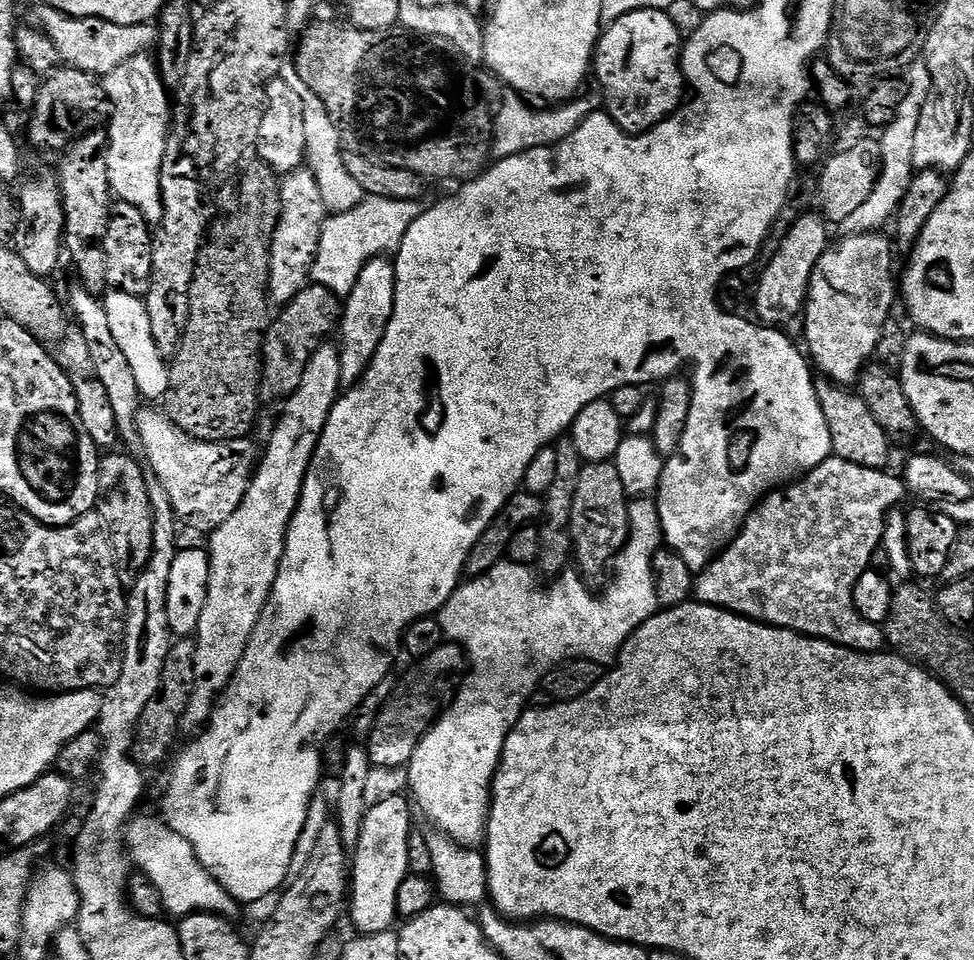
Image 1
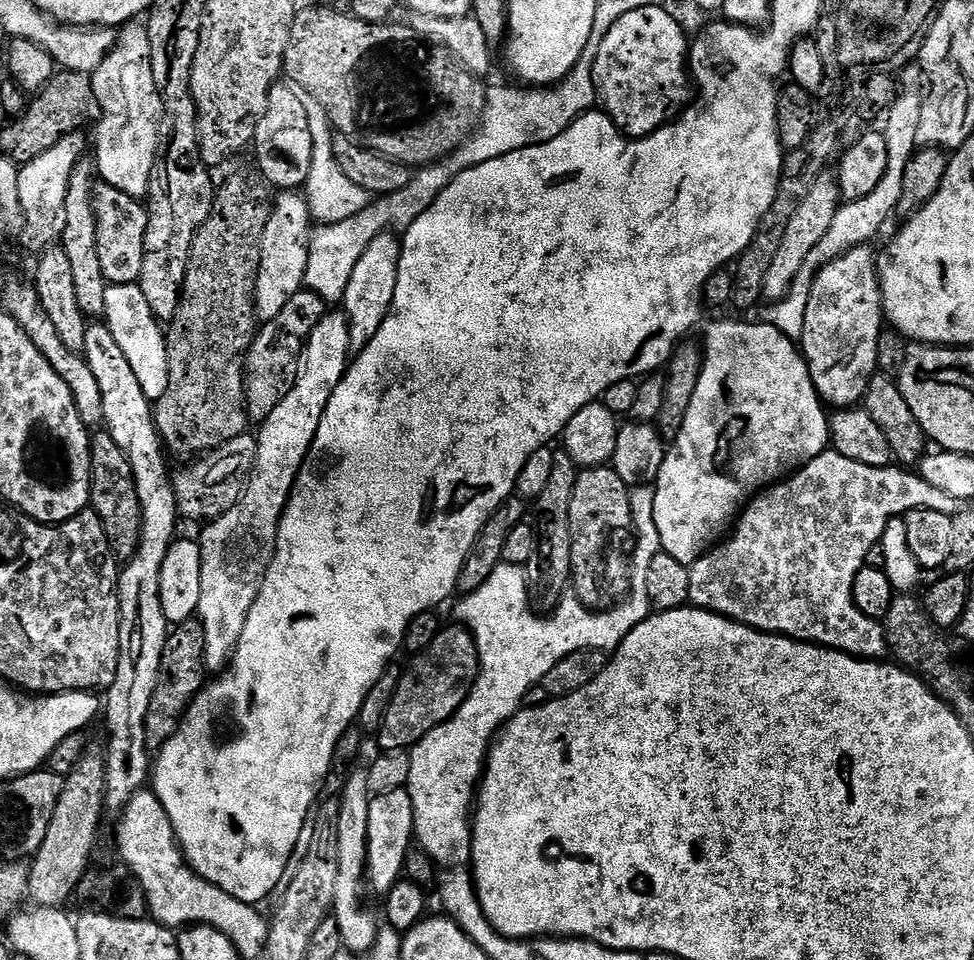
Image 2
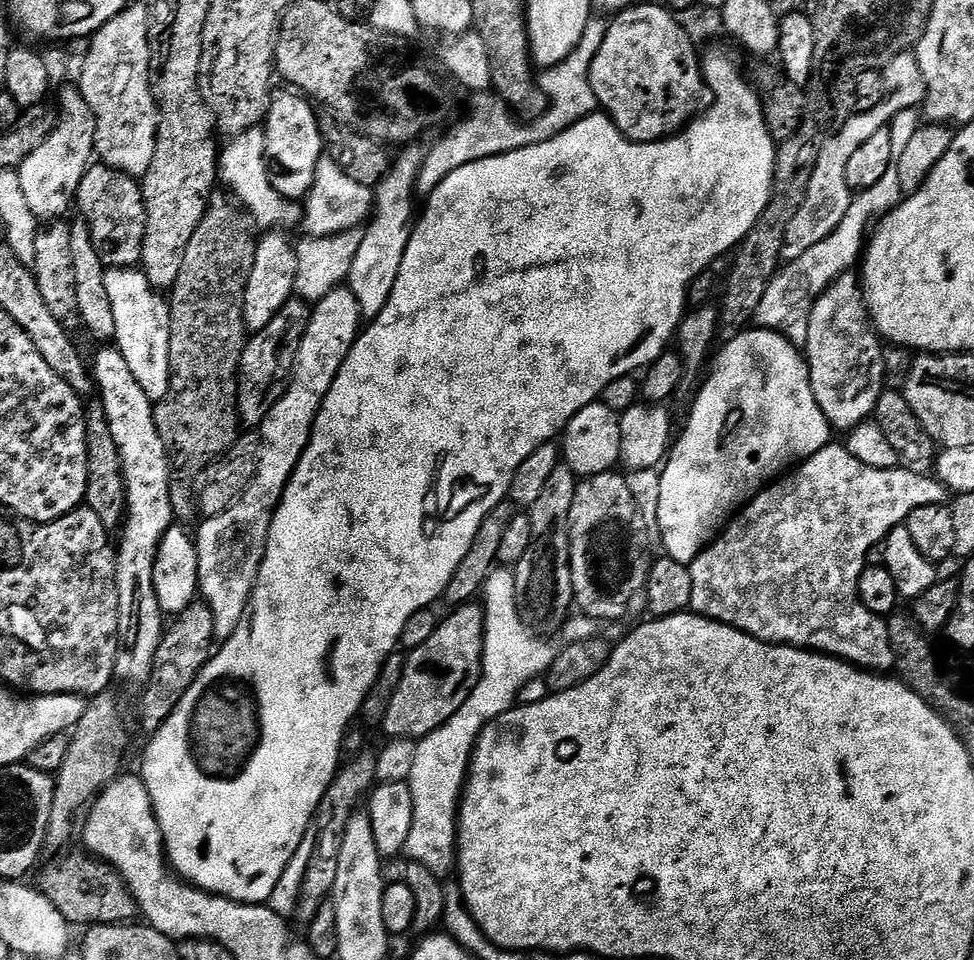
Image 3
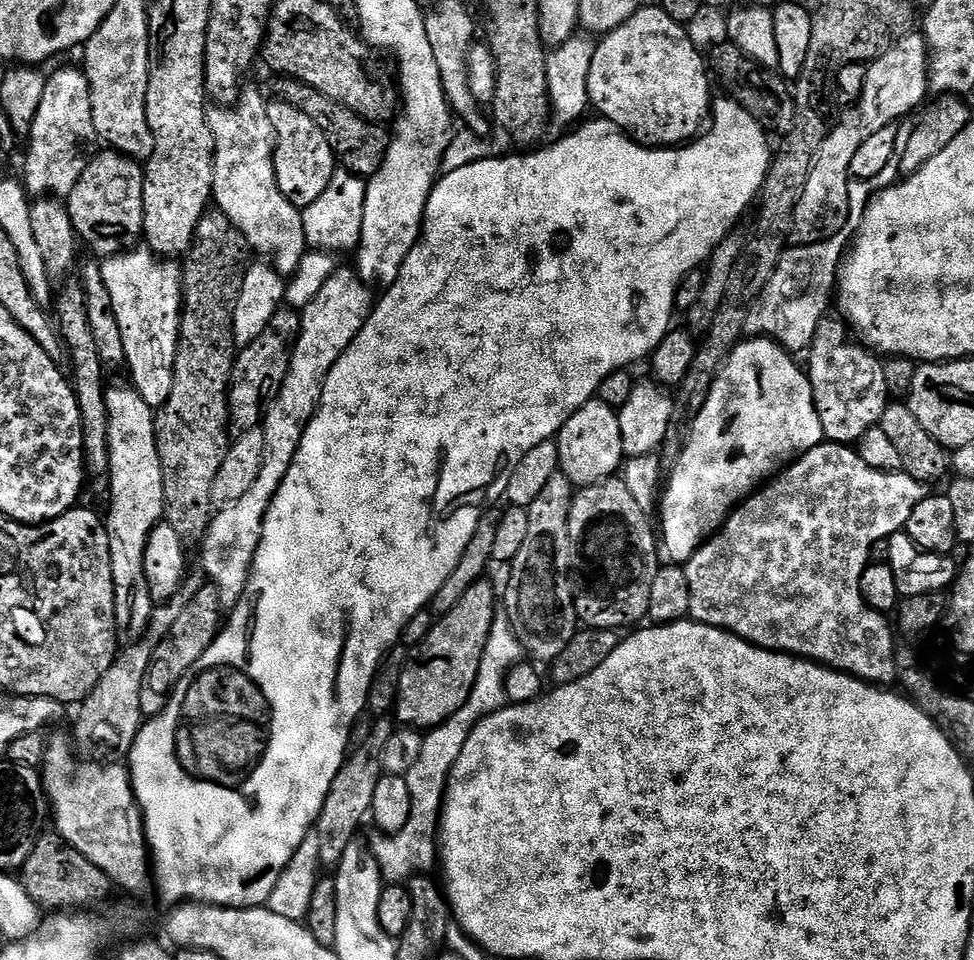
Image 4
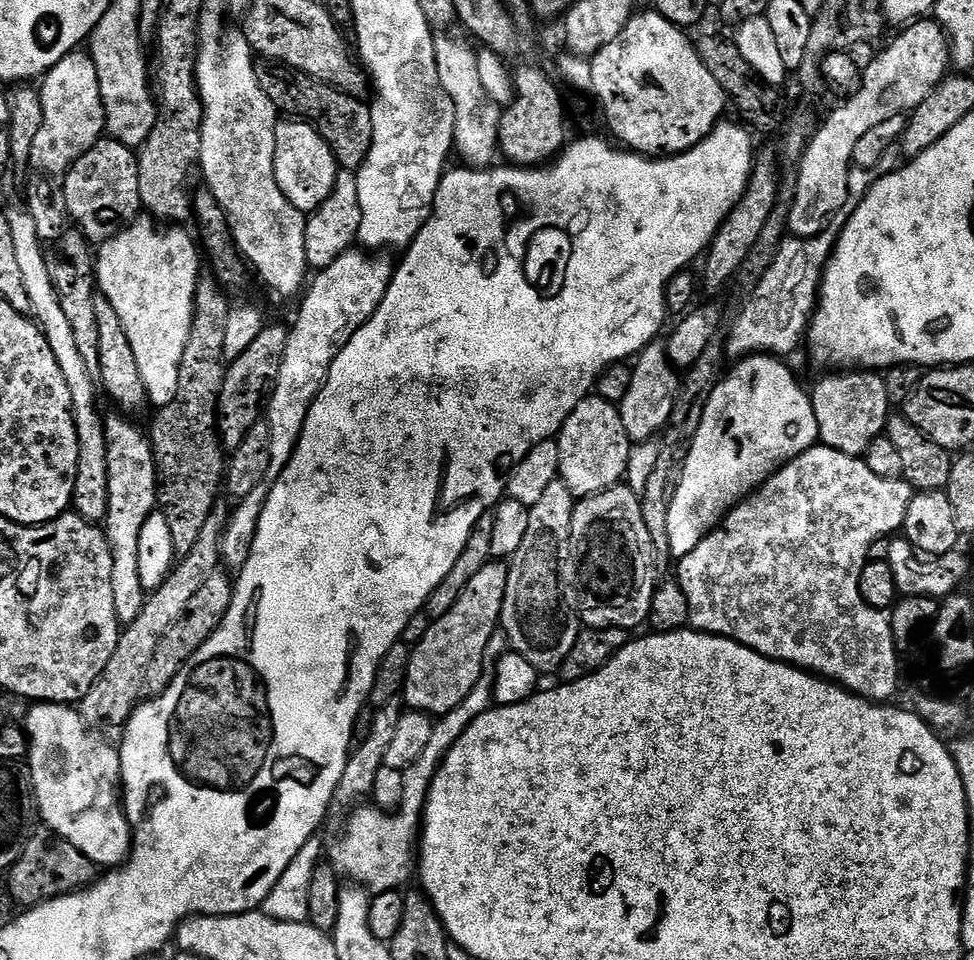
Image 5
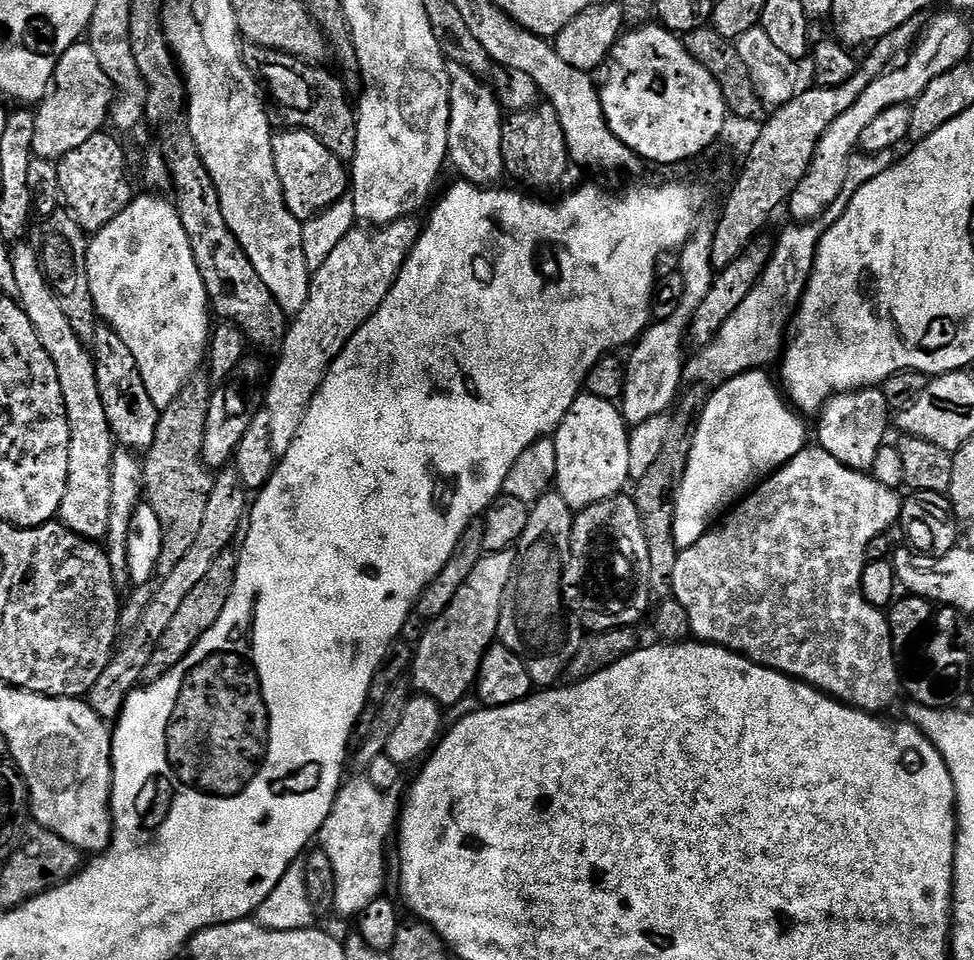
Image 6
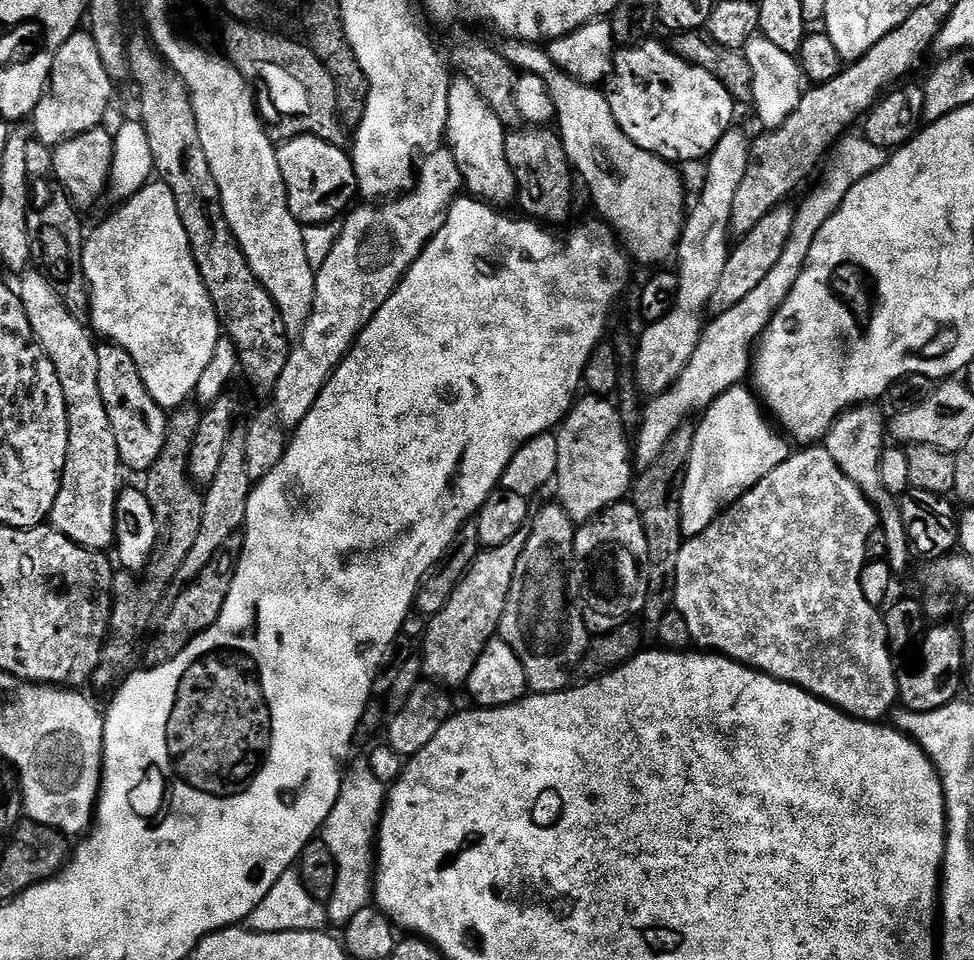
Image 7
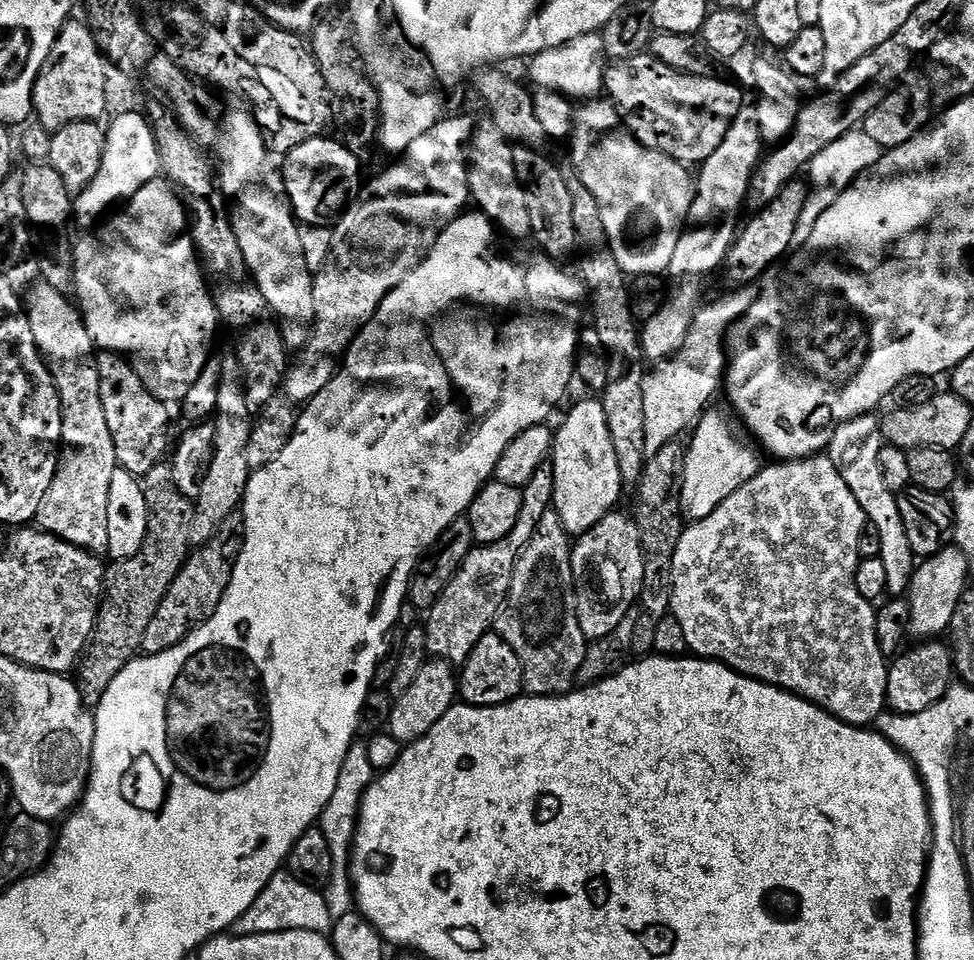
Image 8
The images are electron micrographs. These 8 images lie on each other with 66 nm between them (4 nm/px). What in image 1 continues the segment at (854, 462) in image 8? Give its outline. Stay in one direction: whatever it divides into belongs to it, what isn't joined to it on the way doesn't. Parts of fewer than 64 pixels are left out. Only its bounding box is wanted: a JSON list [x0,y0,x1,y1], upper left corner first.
[802,231,898,386]

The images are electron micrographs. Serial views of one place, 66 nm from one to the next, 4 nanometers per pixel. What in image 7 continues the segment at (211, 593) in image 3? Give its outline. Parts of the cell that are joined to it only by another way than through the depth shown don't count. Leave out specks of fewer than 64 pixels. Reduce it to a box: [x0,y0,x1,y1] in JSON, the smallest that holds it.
[274,146,461,430]

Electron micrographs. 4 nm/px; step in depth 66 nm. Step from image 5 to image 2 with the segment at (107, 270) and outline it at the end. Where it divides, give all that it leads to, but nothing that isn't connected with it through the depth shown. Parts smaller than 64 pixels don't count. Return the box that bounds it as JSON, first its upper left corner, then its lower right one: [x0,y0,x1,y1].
[103,283,168,402]

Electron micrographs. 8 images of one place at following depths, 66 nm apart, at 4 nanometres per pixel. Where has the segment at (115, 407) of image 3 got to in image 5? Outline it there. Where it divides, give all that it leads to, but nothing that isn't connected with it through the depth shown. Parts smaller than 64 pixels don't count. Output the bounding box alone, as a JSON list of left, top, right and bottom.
[102,415,158,626]

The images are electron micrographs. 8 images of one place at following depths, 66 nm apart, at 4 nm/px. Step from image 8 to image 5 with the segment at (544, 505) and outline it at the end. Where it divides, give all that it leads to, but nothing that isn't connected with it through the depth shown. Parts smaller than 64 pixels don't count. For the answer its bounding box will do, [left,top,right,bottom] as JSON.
[402,562,508,718]

